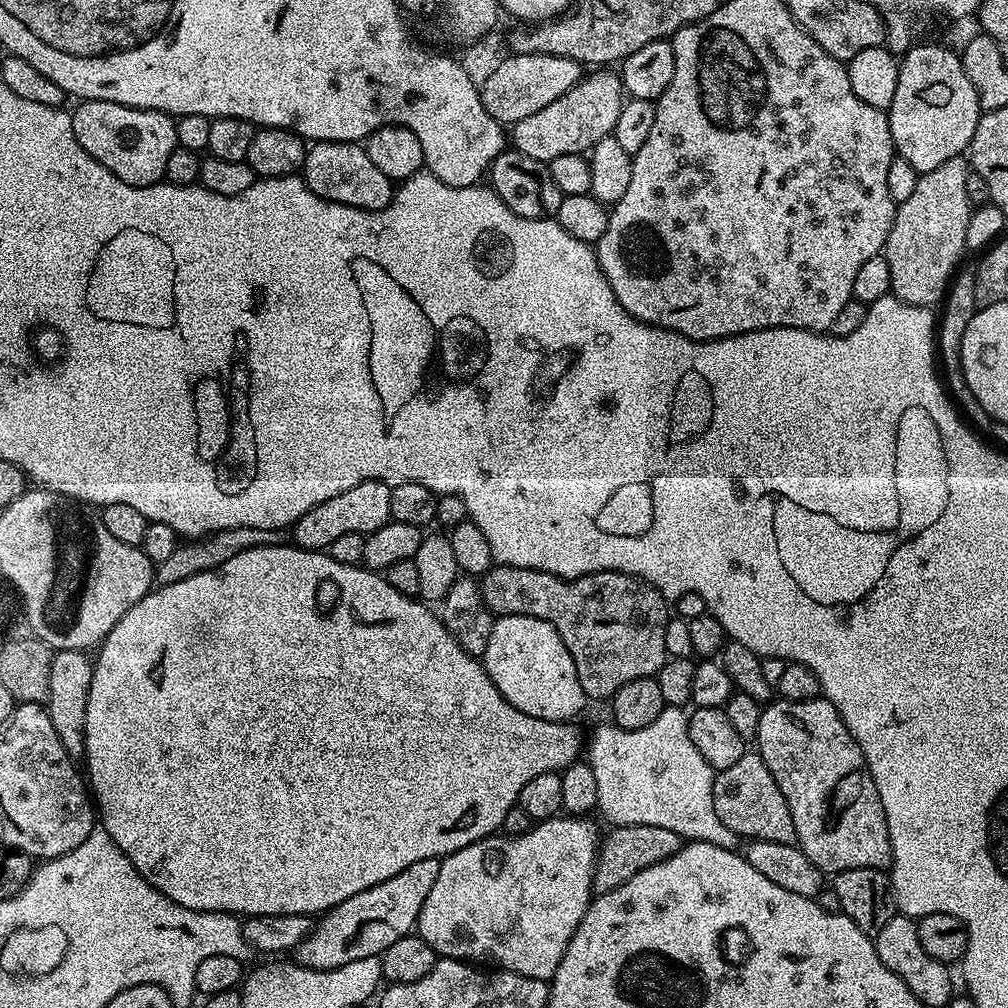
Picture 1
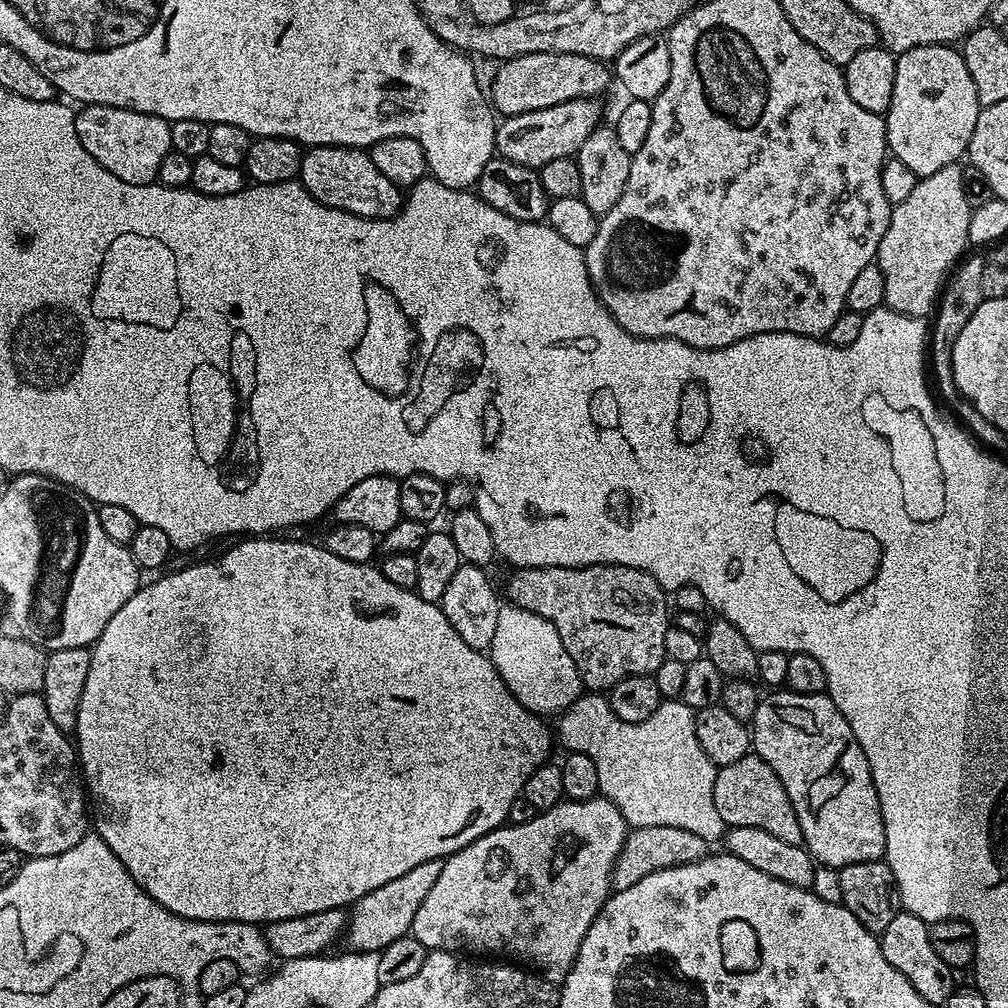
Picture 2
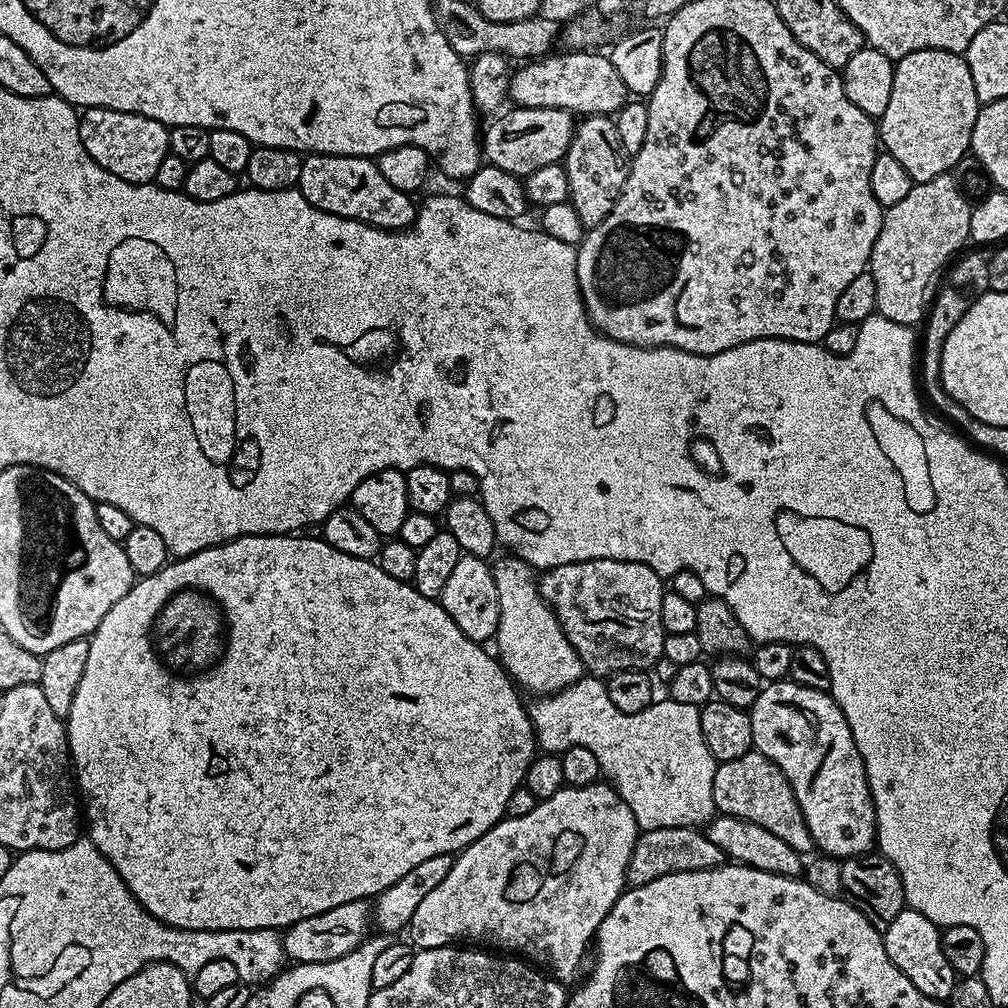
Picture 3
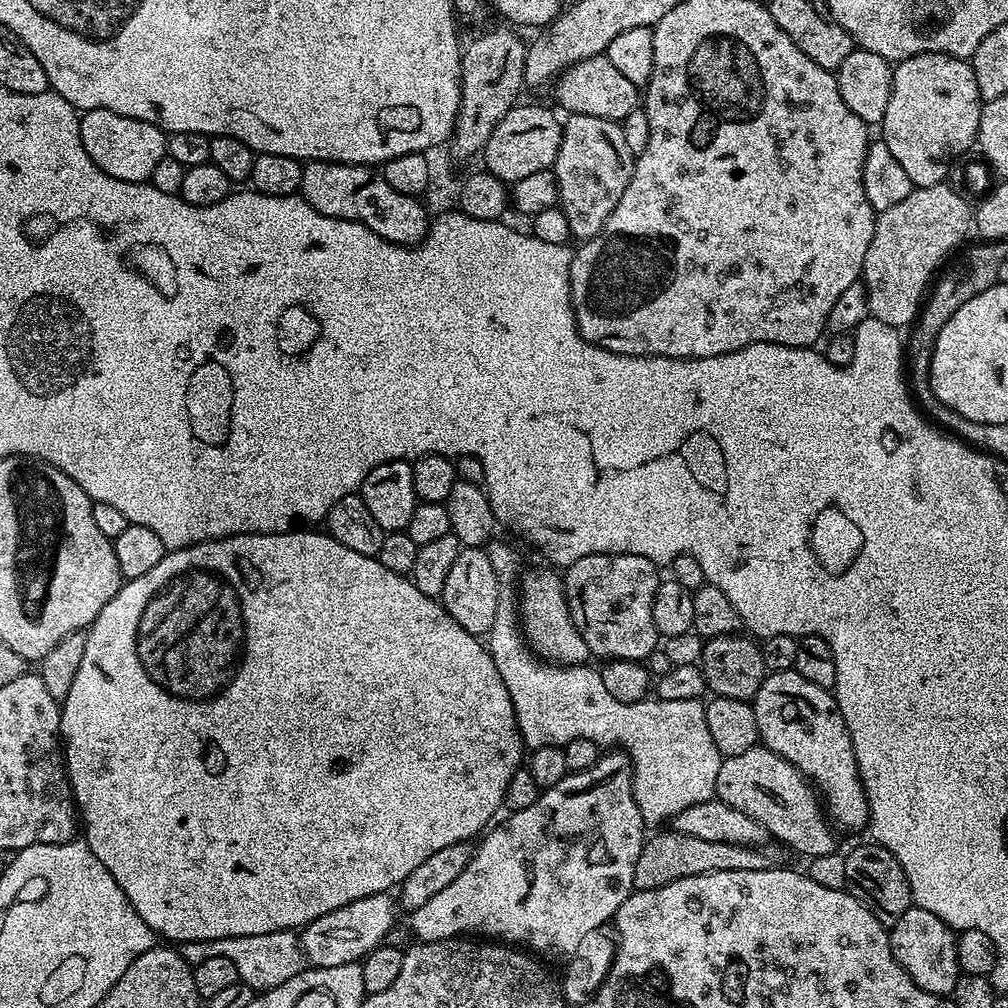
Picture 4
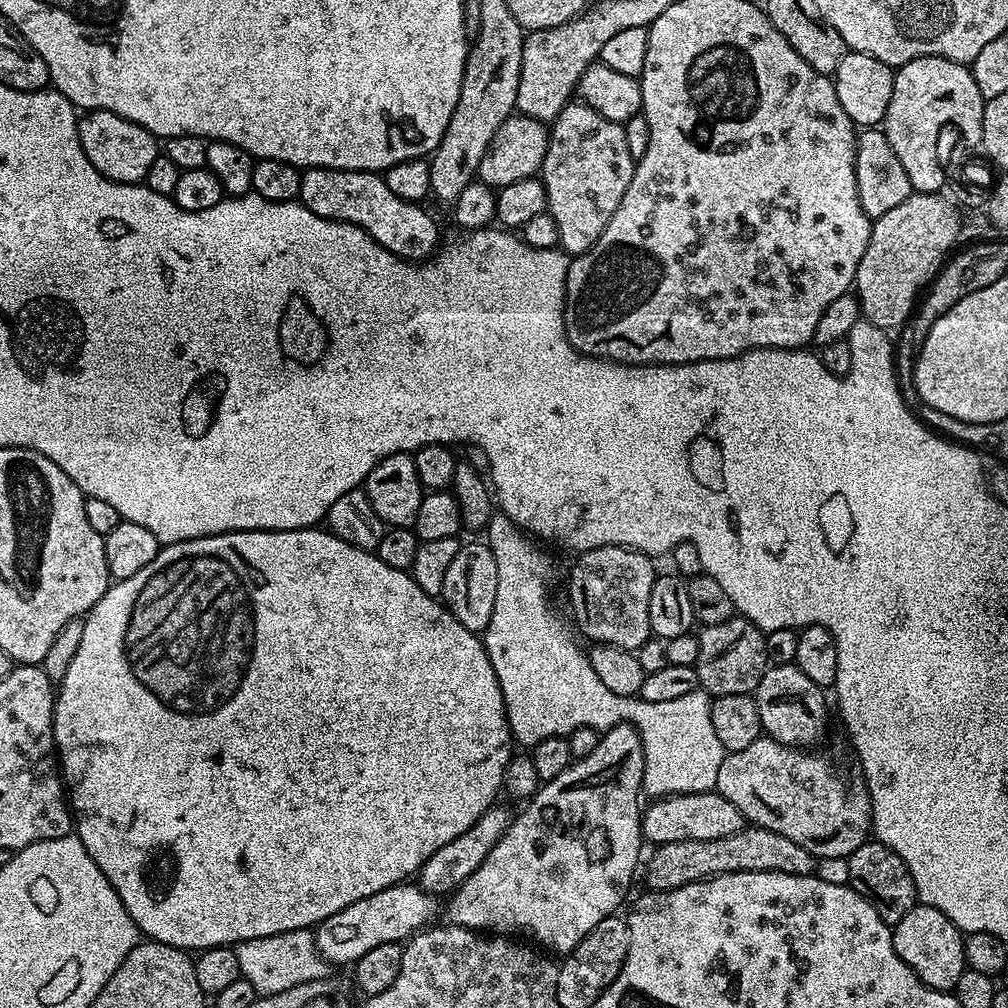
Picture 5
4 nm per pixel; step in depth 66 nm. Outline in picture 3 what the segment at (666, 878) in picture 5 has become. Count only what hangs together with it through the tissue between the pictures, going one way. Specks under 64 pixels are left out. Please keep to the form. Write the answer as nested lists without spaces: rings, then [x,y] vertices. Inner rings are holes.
[[[699,827],[641,831],[636,838],[634,854],[630,854],[630,862],[626,866],[626,884],[628,888],[646,886],[646,882],[654,882],[654,878],[662,878],[666,874],[710,870],[725,860],[722,850],[718,850],[718,846],[710,842],[707,831]]]

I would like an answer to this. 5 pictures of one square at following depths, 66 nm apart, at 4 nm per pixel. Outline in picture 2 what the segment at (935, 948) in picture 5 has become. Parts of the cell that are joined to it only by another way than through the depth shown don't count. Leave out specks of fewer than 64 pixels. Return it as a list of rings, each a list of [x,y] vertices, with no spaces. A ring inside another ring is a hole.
[[[901,910],[894,914],[890,926],[879,933],[878,939],[886,962],[890,962],[890,966],[894,966],[898,974],[905,976],[906,982],[910,982],[910,986],[914,986],[914,990],[918,990],[918,994],[922,994],[926,1002],[933,1006],[943,1006],[950,994],[956,991],[958,981],[952,977],[955,976],[954,969],[942,962],[942,958],[938,958],[938,954],[930,946],[928,929],[929,925],[922,918],[914,918],[914,914]]]

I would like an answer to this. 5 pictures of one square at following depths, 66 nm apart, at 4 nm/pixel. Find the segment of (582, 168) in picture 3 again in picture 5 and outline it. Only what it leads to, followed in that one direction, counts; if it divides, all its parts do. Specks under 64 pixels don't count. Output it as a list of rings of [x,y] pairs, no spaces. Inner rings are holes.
[[[569,102],[551,121],[548,149],[538,178],[546,190],[546,209],[558,226],[558,247],[569,257],[581,256],[606,230],[626,186],[636,173],[636,161],[626,147],[624,126],[602,118],[598,110],[583,102]]]

